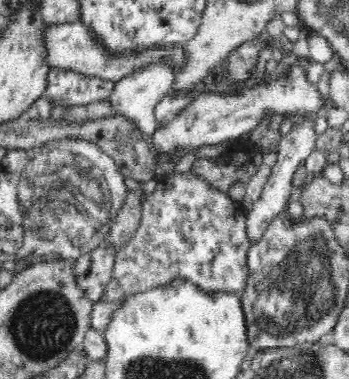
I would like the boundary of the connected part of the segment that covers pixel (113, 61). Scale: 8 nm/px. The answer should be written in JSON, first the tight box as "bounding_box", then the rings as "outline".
{"bounding_box":[46,21,188,82],"outline":[[[76,21],[76,23],[54,24],[46,31],[46,58],[50,67],[72,68],[88,76],[102,78],[108,82],[118,82],[123,77],[132,75],[148,68],[150,64],[169,65],[174,76],[180,72],[188,61],[184,43],[174,44],[154,44],[136,50],[126,50],[125,52],[114,52],[104,44],[95,34],[95,31],[86,22]]]}

